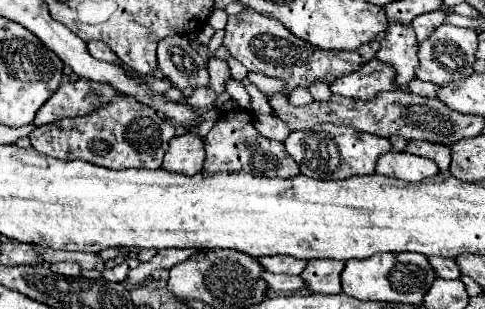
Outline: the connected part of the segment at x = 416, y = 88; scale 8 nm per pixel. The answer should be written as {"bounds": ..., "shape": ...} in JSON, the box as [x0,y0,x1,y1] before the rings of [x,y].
{"bounds":[410,78,438,98],"shape":[[[416,78],[416,80],[410,84],[410,90],[412,90],[414,94],[418,94],[418,96],[424,96],[424,98],[438,98],[438,96],[436,96],[438,86],[432,84],[432,82],[422,82],[422,80]]]}

